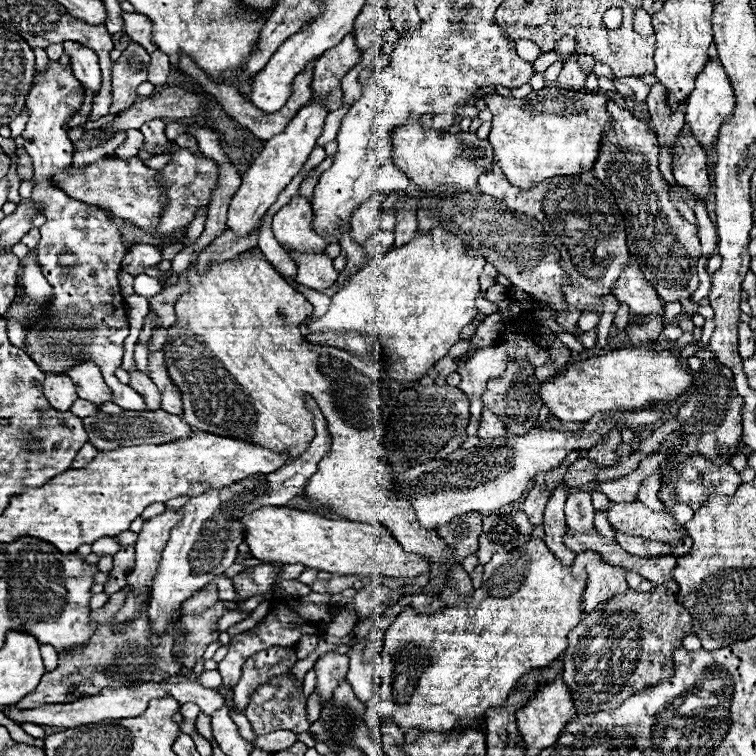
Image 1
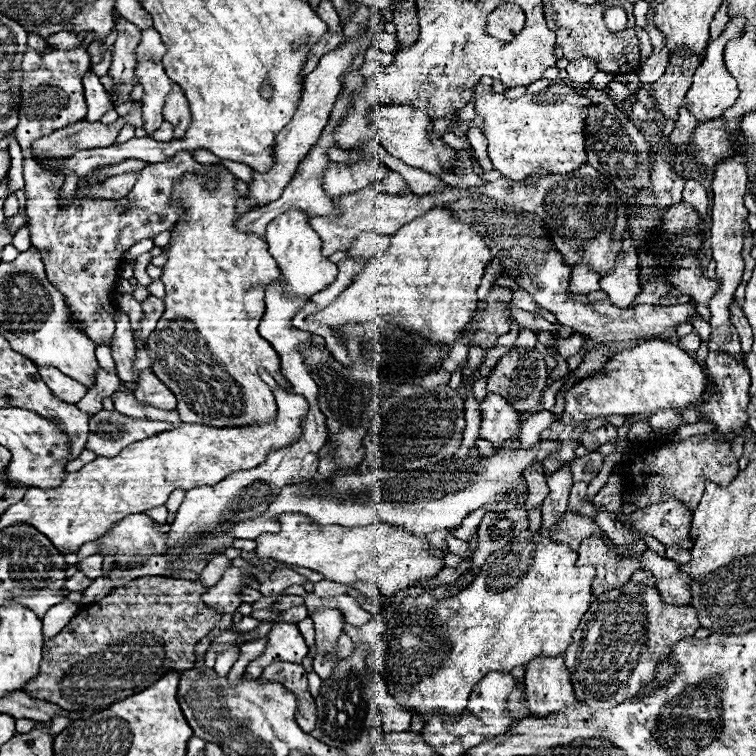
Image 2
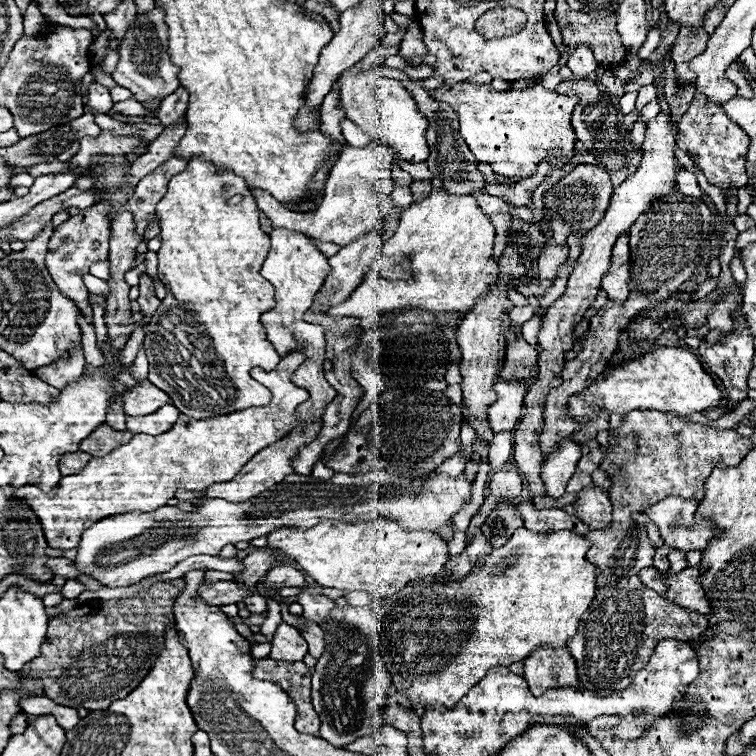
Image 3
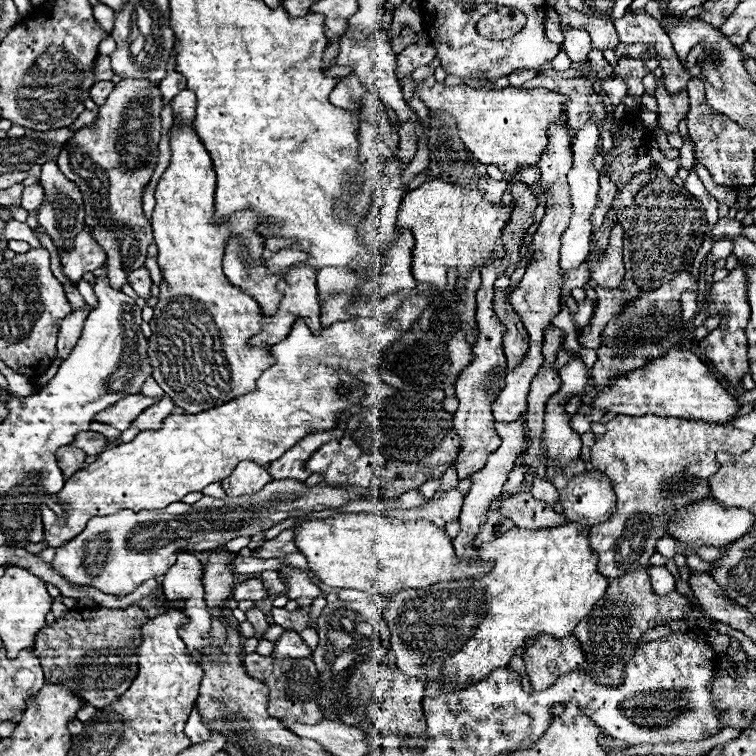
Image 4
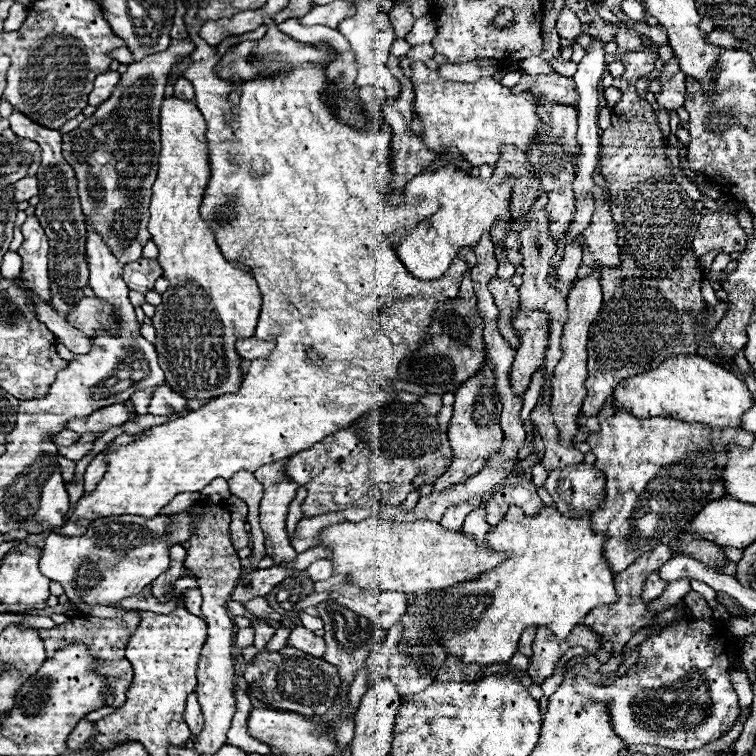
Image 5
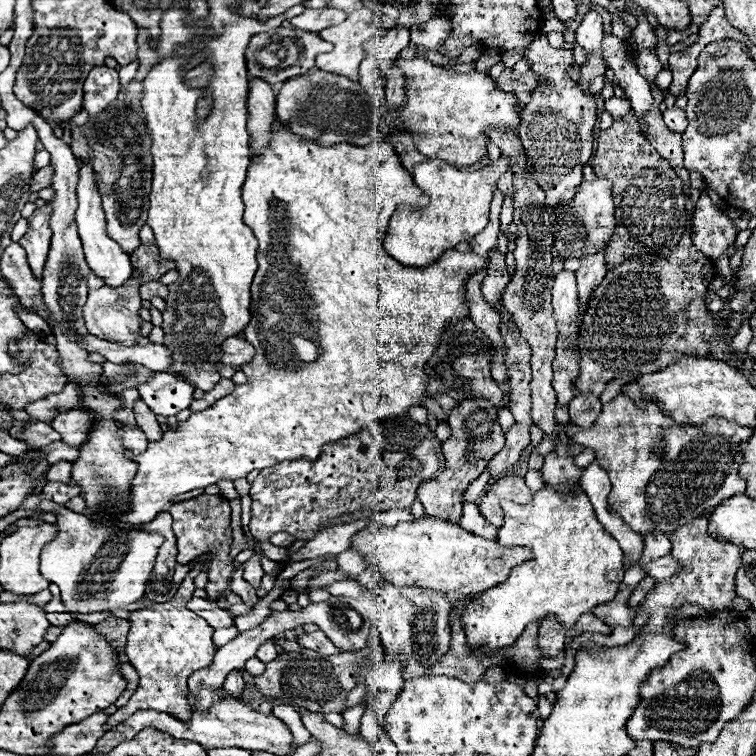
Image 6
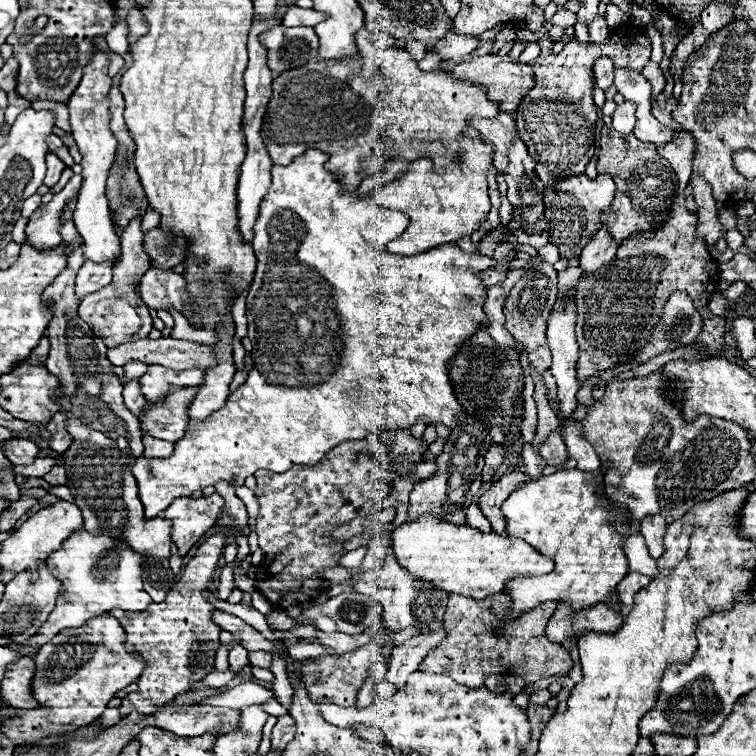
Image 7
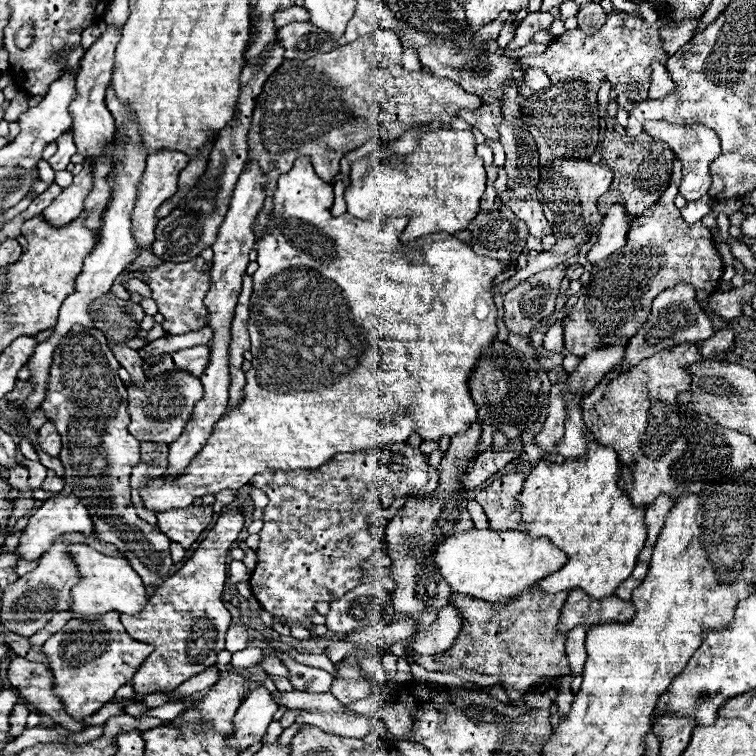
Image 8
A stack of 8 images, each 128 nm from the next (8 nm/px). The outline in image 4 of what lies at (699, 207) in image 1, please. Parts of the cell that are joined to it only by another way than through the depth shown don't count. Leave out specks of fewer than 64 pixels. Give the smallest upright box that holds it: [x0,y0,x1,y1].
[680,140,694,172]

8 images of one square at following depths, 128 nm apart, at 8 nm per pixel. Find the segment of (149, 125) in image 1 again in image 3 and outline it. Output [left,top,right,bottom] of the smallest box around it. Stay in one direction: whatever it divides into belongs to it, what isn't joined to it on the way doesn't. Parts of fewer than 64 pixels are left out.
[112,8,180,102]

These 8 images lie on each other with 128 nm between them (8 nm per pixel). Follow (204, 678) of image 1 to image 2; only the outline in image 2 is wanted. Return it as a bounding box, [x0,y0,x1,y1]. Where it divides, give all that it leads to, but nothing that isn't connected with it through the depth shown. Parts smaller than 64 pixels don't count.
[214,646,238,676]

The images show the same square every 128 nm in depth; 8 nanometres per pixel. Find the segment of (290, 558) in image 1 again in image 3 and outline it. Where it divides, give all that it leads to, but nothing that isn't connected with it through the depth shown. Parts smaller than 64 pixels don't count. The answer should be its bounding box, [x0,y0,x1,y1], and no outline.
[266,518,450,598]

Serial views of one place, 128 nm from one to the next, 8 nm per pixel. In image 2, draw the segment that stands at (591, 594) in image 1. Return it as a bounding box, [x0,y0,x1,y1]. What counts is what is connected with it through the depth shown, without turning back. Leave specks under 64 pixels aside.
[578,538,640,598]

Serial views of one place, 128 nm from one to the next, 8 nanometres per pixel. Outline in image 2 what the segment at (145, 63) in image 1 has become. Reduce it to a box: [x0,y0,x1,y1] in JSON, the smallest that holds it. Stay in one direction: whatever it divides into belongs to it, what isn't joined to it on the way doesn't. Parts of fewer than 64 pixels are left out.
[108,18,140,102]

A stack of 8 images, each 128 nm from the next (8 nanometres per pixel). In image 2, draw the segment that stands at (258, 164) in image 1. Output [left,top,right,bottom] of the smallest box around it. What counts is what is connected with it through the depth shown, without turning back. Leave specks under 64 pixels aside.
[236,32,368,214]

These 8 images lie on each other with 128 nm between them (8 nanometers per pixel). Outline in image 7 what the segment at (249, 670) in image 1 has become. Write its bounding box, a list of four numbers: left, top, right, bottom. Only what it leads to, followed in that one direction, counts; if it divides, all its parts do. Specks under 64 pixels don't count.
[314,632,371,654]

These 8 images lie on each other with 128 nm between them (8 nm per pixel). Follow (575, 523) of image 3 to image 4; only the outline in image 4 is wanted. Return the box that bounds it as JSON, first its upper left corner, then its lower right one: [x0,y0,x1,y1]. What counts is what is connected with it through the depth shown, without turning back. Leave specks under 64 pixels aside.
[500,492,568,530]

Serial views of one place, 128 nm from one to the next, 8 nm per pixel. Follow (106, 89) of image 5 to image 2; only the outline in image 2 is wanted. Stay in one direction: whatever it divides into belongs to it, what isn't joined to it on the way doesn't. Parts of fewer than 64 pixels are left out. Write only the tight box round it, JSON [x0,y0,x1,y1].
[84,72,112,122]

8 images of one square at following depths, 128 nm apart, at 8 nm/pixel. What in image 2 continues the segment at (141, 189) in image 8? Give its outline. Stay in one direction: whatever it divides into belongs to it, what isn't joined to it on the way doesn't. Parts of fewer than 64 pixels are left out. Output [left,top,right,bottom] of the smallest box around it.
[38,366,88,404]

